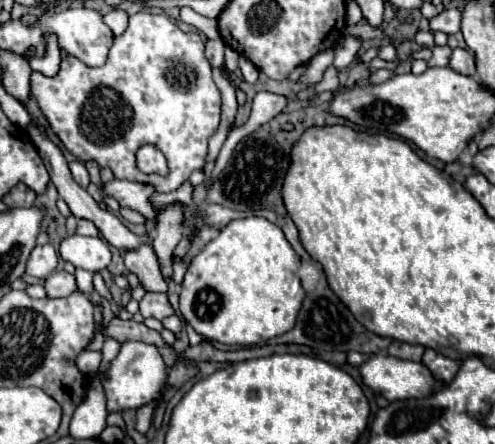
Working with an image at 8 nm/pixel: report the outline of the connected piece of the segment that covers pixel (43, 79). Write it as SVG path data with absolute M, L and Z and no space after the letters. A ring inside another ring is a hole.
M138 12L130 16L126 32L114 38L110 60L104 66L90 68L86 64L80 64L78 58L66 56L56 76L32 72L30 88L32 98L38 102L42 114L52 124L52 132L80 162L92 160L98 164L98 168L112 168L116 178L152 184L160 192L176 190L182 182L190 178L196 168L204 166L208 138L218 128L220 118L220 90L212 78L212 66L204 56L204 42L200 34L182 32L164 14ZM142 142L156 142L166 154L170 166L170 174L166 178L156 178L156 174L142 174L140 170L136 170L134 152Z

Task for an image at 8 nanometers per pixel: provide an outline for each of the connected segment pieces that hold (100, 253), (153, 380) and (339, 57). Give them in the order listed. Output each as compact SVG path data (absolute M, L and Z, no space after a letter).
M68 236L60 246L60 256L66 262L72 262L76 268L84 268L90 272L100 272L110 264L110 248L102 238L90 236Z
M124 342L118 356L110 364L108 378L102 382L108 398L108 410L114 412L122 412L124 408L138 408L154 398L160 398L160 388L166 384L166 364L158 346L144 342Z
M346 34L346 36L344 36L344 42L334 50L334 64L332 64L332 66L334 66L336 70L350 66L350 62L356 58L356 54L358 54L358 50L360 50L360 44L362 44L360 38L356 38L356 36L352 36L352 34Z

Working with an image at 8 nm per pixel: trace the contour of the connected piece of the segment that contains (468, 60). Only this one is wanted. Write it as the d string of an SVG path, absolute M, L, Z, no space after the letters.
M454 48L452 58L450 58L450 68L454 68L460 74L476 78L476 60L472 58L472 52L464 48Z

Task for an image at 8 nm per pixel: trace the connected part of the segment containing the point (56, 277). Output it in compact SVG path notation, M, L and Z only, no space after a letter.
M52 272L46 280L46 292L50 298L70 296L76 290L76 278L68 272Z

